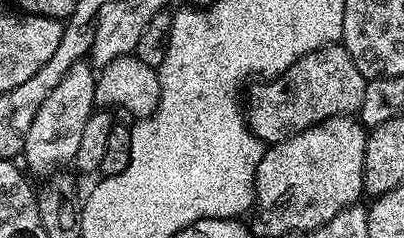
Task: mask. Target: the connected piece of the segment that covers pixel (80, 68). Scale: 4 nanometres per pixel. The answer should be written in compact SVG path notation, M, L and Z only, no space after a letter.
M78 61L63 78L54 90L50 91L27 132L24 146L21 149L23 164L31 173L51 174L61 168L64 163L71 164L78 153L79 144L82 143L82 133L85 131L86 121L95 110L96 100L96 73L90 69L91 64Z

